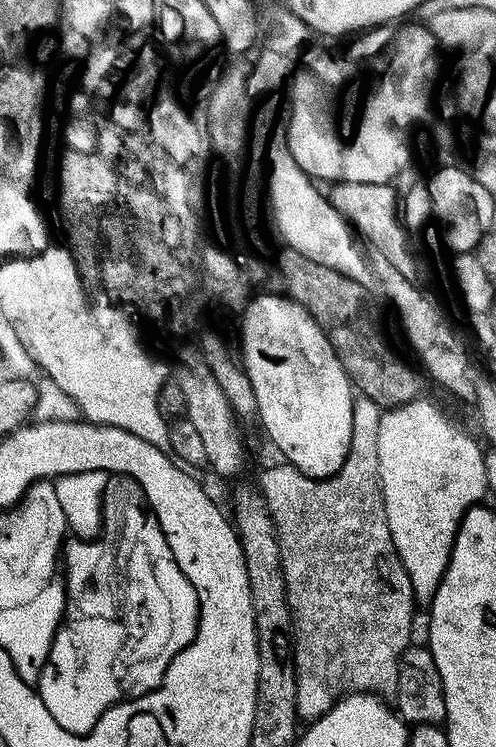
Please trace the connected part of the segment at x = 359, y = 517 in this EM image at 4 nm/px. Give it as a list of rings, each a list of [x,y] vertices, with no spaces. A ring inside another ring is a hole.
[[[365,396],[357,397],[353,401],[351,416],[350,450],[344,459],[343,466],[332,476],[324,479],[312,479],[302,474],[292,465],[282,462],[280,466],[272,466],[266,469],[260,476],[259,493],[265,503],[265,509],[272,519],[275,531],[278,535],[280,552],[280,564],[283,566],[284,586],[287,592],[287,604],[292,614],[293,631],[293,657],[296,662],[296,713],[306,722],[316,720],[336,704],[341,697],[353,692],[370,692],[382,698],[395,697],[398,682],[398,666],[400,655],[407,649],[412,640],[412,620],[414,618],[414,606],[416,599],[413,594],[413,586],[409,575],[406,574],[397,556],[393,545],[392,535],[389,532],[388,523],[384,514],[384,499],[381,496],[380,475],[377,472],[378,452],[377,436],[382,409]]]

